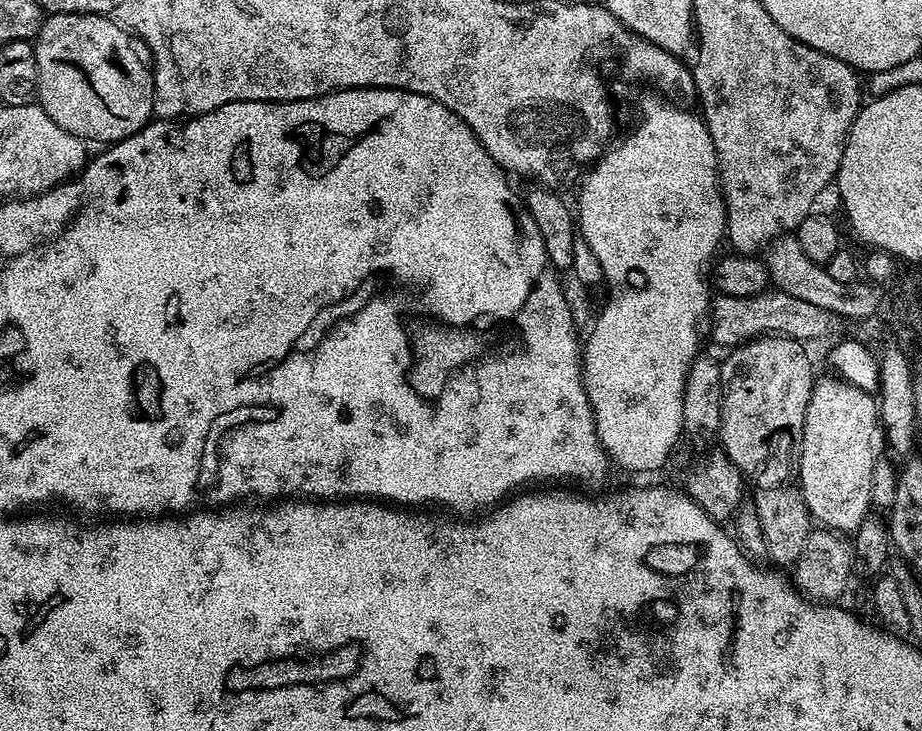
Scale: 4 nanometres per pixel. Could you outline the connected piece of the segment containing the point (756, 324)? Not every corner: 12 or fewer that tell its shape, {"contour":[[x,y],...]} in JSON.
{"contour":[[779,290],[717,295],[712,340],[728,350],[761,336],[809,342],[832,313]]}

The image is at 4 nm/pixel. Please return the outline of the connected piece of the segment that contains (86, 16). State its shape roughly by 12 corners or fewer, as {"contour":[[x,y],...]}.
{"contour":[[89,12],[45,15],[38,103],[111,146],[150,123],[152,53]]}

